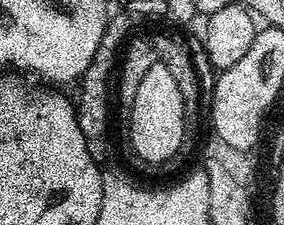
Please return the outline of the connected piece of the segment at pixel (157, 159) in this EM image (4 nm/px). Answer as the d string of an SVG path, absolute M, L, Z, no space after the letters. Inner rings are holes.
M161 62L147 68L136 89L134 103L129 107L127 117L129 123L129 146L151 165L160 167L167 160L181 154L181 145L185 143L185 109L183 95L175 85L168 68L163 68Z

